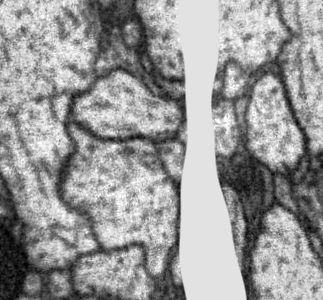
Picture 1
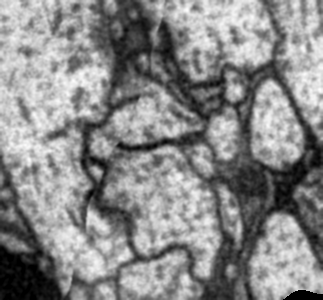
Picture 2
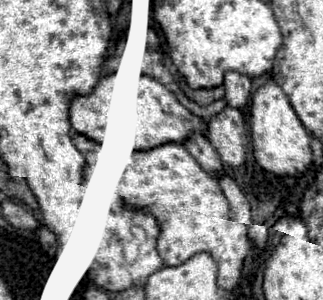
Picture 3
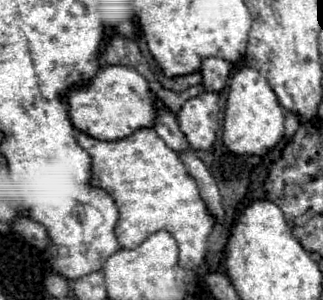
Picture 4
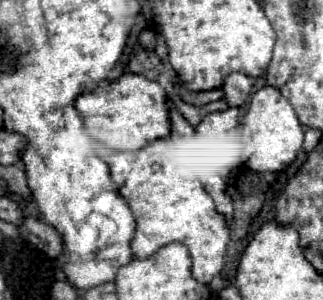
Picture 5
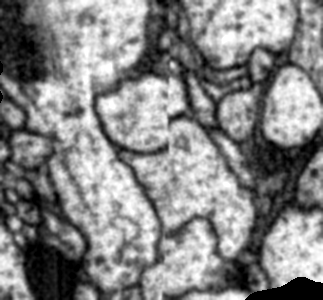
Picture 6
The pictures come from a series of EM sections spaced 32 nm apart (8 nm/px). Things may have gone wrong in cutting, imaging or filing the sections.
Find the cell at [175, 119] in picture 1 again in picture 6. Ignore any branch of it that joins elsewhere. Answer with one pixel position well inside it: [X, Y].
[145, 115]

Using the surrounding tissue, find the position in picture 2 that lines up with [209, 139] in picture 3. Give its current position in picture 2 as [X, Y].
[202, 136]

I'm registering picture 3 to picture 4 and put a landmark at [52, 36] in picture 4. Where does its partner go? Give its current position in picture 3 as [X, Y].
[61, 39]

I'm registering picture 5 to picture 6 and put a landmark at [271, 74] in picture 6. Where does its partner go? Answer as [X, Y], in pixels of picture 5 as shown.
[249, 98]

